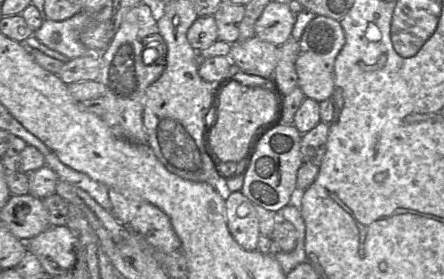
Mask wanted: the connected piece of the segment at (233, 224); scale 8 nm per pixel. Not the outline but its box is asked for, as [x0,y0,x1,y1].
[226,192,259,251]

